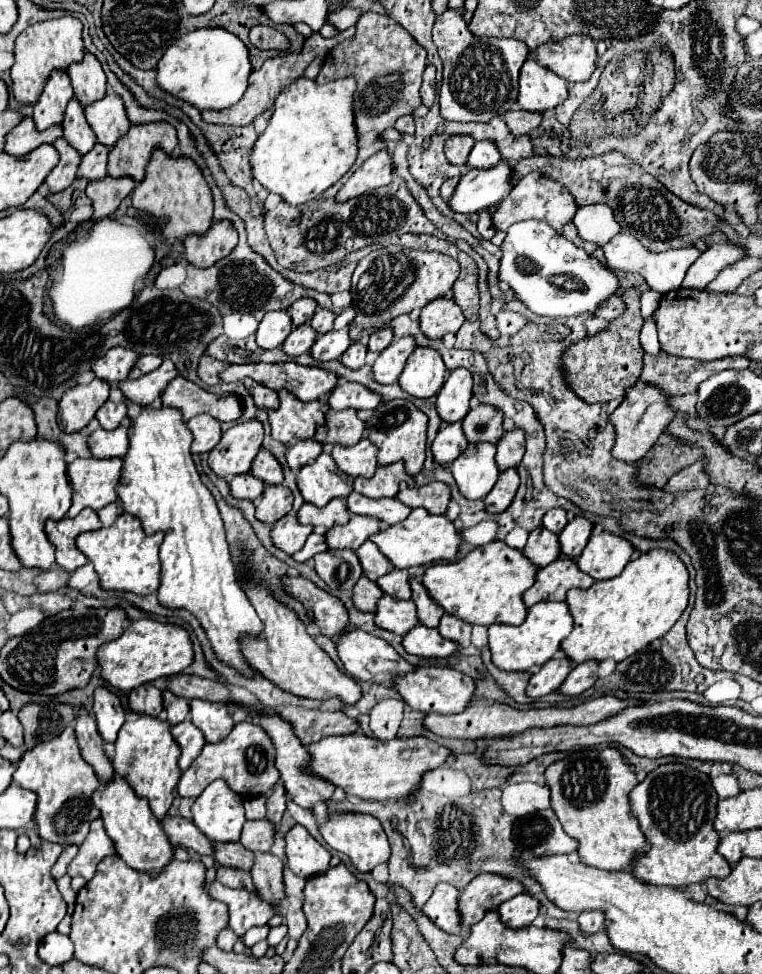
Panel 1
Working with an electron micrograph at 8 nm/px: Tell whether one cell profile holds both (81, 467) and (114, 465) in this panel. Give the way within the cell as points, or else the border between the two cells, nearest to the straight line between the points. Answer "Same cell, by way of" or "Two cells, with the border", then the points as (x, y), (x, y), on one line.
Same cell, by way of (98, 467)

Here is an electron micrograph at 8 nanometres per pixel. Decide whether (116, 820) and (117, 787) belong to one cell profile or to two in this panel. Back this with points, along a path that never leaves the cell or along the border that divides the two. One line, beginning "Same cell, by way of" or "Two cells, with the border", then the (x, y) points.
Same cell, by way of (113, 817)

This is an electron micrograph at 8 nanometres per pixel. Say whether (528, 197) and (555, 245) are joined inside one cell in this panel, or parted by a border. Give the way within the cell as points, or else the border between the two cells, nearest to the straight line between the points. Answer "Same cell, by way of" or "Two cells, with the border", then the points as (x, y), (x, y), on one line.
Two cells, with the border (505, 231), (508, 231), (508, 228), (511, 228), (512, 224), (516, 224), (516, 222), (531, 219), (545, 222), (554, 230), (559, 231)

